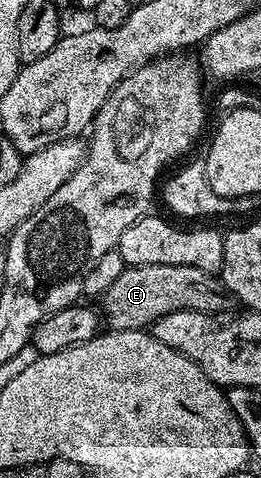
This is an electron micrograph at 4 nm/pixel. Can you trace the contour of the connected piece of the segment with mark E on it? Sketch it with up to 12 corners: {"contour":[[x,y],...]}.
{"contour":[[129,265],[101,298],[108,330],[173,311],[230,313],[216,274]]}

